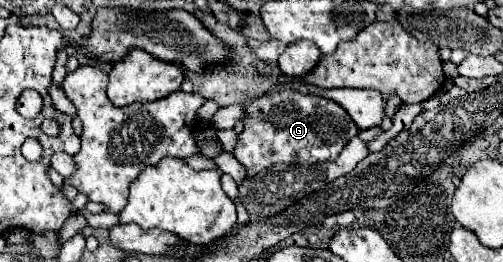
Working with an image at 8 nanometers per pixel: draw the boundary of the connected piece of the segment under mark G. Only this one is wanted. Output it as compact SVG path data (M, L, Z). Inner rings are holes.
M296 90L270 92L246 106L244 132L238 136L234 156L246 166L248 176L276 162L326 162L336 160L344 144L360 130L348 112L334 100Z

